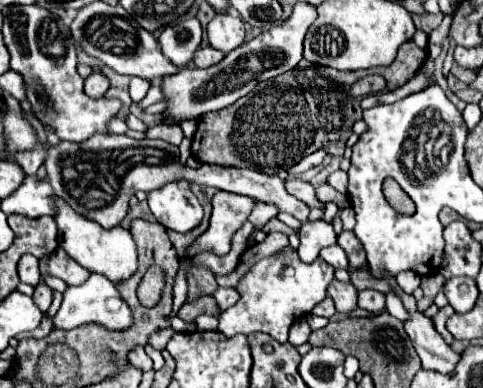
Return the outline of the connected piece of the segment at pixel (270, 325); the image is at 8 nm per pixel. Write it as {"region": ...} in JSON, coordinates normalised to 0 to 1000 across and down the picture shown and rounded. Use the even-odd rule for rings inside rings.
{"region":[[[592,634],[576,655],[538,670],[489,737],[497,753],[497,773],[455,809],[451,851],[468,866],[489,861],[522,861],[522,856],[551,856],[576,881],[596,881],[596,845],[605,830],[638,804],[675,768],[675,747],[692,722],[692,691],[671,675],[667,665],[650,670],[646,680],[629,680],[613,644]]]}

